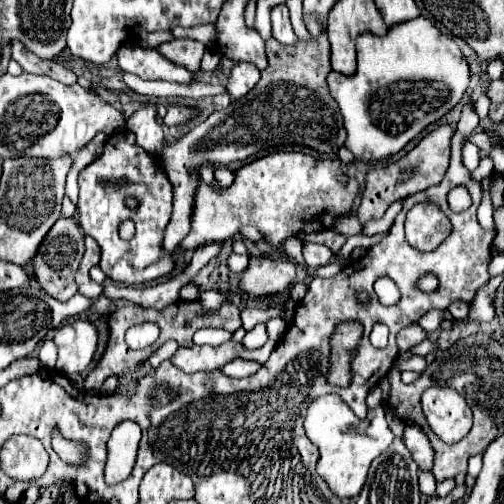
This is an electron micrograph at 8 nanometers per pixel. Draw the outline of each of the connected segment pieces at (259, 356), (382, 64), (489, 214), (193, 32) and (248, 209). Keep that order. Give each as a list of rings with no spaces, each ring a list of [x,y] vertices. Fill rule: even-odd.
[[[227,341],[219,347],[211,347],[211,345],[197,347],[195,345],[195,347],[186,348],[180,346],[171,357],[171,362],[189,374],[197,371],[213,371],[213,369],[221,369],[225,363],[229,363],[237,357],[265,363],[269,359],[269,353],[273,351],[273,347],[275,347],[275,341],[267,341],[257,351],[243,349],[241,343],[237,343],[237,341]]]
[[[417,17],[399,23],[389,29],[387,35],[377,37],[373,33],[363,33],[357,39],[357,73],[355,77],[345,77],[331,71],[327,77],[333,99],[339,103],[341,115],[345,119],[347,141],[345,147],[355,155],[355,159],[371,161],[385,159],[399,153],[413,137],[417,137],[427,125],[439,121],[447,115],[463,97],[471,81],[469,63],[455,41],[431,25],[425,17]]]
[[[487,177],[481,187],[483,187],[483,203],[479,205],[477,209],[477,219],[479,219],[479,225],[485,229],[485,231],[495,231],[495,221],[493,221],[493,205],[491,205],[491,197],[489,197],[489,181],[491,177]]]
[[[201,25],[201,27],[195,27],[195,29],[175,27],[171,33],[173,33],[173,37],[193,37],[193,39],[205,43],[205,45],[209,45],[217,39],[217,27],[215,25]]]
[[[285,151],[285,153],[267,155],[249,165],[243,165],[241,169],[235,171],[235,183],[227,189],[217,191],[201,181],[199,193],[195,193],[195,213],[191,213],[191,233],[181,241],[181,245],[193,251],[203,241],[225,241],[229,237],[239,235],[241,225],[255,225],[269,239],[269,245],[263,245],[263,243],[257,245],[259,251],[267,253],[267,255],[277,251],[281,255],[281,241],[305,231],[307,221],[317,219],[323,211],[331,213],[333,219],[337,219],[345,213],[351,213],[353,201],[359,195],[359,185],[355,179],[349,179],[347,185],[339,183],[337,181],[339,173],[343,173],[343,171],[341,171],[341,163],[337,159],[315,159],[305,153],[295,153],[295,151],[287,153]]]

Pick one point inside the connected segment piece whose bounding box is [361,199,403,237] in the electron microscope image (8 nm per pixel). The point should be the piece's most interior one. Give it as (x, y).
(376, 226)

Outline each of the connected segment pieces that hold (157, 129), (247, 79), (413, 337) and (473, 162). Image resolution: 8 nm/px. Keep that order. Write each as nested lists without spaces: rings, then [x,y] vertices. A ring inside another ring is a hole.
[[[153,105],[137,109],[129,119],[127,119],[127,129],[131,129],[137,137],[137,145],[147,149],[153,157],[159,157],[159,149],[163,149],[163,127],[155,119],[157,111]]]
[[[237,63],[229,75],[227,81],[227,93],[233,99],[241,99],[245,97],[259,81],[259,69],[255,69],[255,65],[251,63]]]
[[[407,325],[407,327],[403,327],[401,333],[399,333],[399,337],[397,337],[399,353],[405,353],[409,347],[421,343],[425,337],[427,337],[427,333],[419,325]]]
[[[469,141],[463,145],[463,165],[467,169],[475,169],[479,165],[479,147]]]

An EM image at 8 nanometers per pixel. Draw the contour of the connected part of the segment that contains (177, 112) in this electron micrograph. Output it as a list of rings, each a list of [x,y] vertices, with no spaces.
[[[171,105],[167,115],[165,115],[165,125],[177,125],[177,123],[187,123],[189,117],[195,113],[195,109],[187,109],[187,107],[177,107],[177,105]]]

